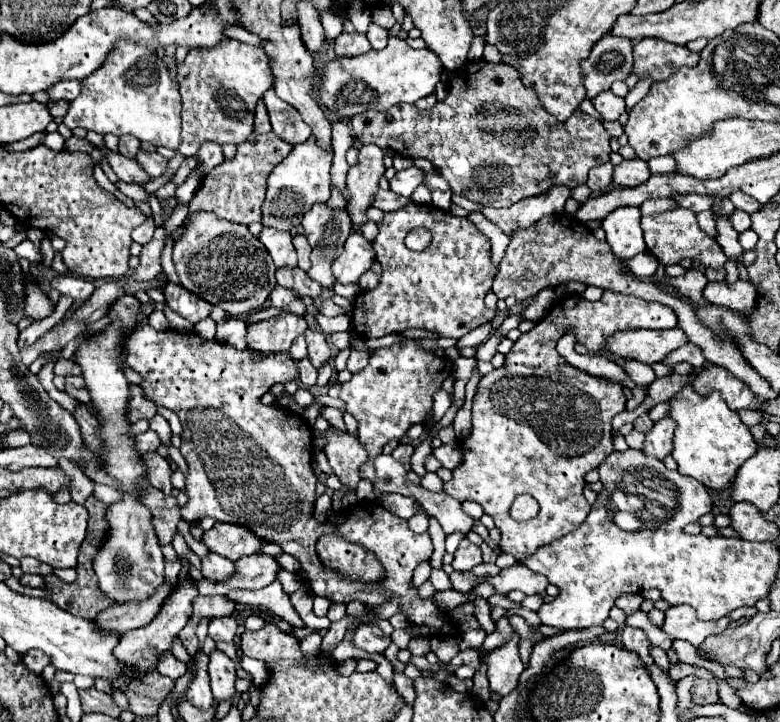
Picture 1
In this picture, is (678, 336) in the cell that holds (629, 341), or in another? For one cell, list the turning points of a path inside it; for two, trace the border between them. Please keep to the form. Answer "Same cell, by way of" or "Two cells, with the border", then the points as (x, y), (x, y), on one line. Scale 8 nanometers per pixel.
Same cell, by way of (653, 340)

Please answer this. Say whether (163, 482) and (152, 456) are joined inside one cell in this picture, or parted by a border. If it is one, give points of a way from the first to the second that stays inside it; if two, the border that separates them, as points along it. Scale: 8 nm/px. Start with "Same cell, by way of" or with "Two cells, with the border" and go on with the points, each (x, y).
Same cell, by way of (163, 471)

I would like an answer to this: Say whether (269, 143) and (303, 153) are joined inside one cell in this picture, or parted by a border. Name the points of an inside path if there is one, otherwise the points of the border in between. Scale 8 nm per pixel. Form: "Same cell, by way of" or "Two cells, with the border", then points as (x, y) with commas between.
Two cells, with the border (261, 222), (262, 204), (264, 204), (266, 199), (268, 176), (289, 155), (294, 146)

